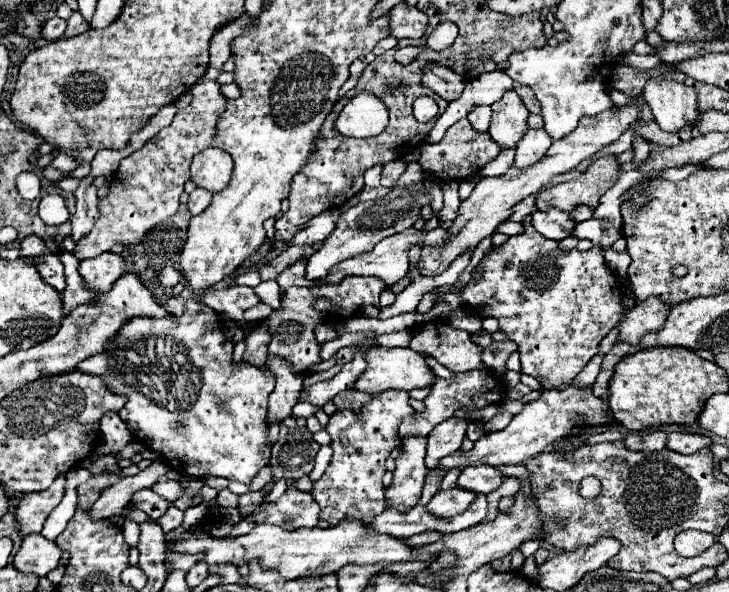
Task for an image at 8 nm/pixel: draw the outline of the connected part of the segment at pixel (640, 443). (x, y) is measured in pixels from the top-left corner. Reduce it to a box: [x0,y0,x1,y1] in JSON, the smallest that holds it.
[623,431,667,453]

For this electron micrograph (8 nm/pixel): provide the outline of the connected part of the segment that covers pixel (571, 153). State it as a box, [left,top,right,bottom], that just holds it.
[419,105,639,277]

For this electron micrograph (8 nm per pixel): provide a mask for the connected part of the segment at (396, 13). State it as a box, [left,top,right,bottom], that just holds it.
[391,1,427,39]

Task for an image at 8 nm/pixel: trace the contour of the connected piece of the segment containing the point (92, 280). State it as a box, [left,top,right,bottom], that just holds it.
[79,253,125,293]

